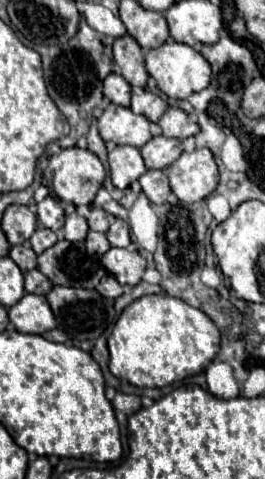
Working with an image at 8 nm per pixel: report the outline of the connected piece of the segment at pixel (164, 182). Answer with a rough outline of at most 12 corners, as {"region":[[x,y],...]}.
{"region":[[147,170],[139,178],[153,204],[165,204],[171,194],[163,170]]}

